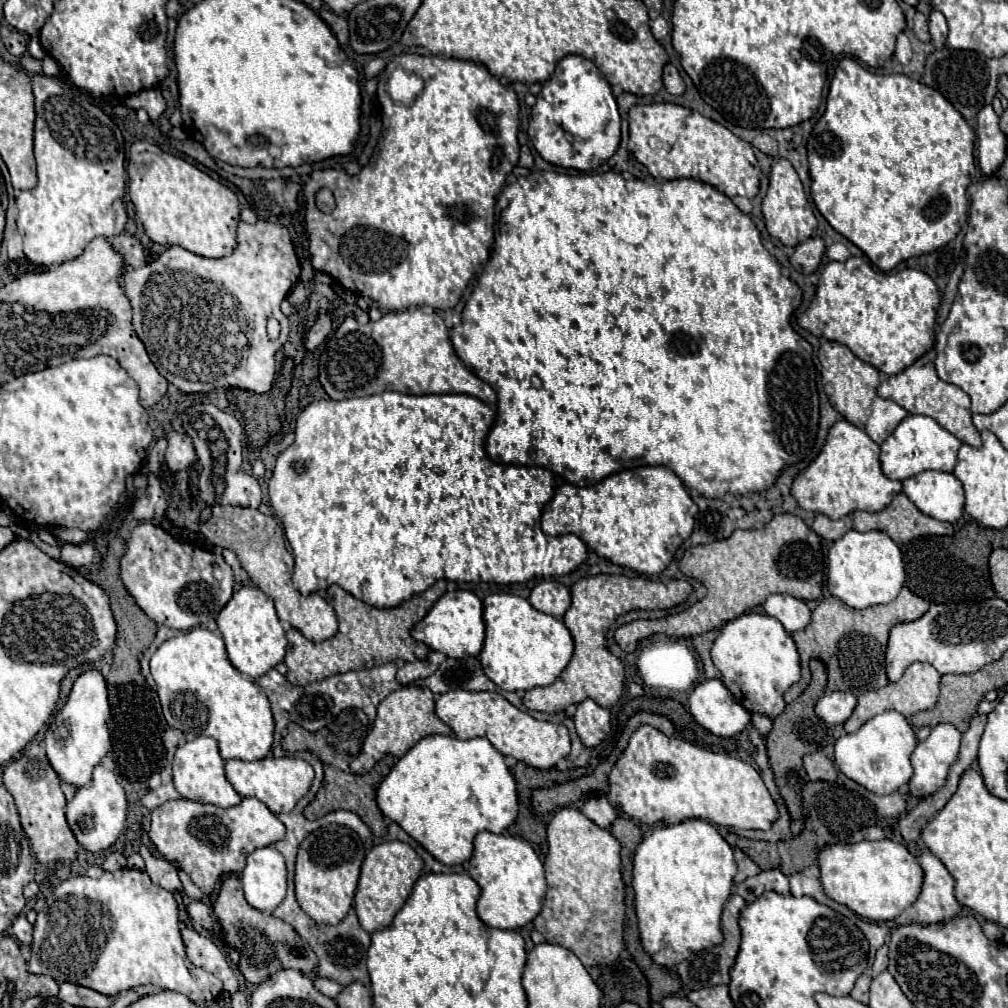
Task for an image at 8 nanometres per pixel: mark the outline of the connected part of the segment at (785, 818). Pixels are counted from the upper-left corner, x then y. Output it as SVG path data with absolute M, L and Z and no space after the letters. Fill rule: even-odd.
M777 801L777 807L779 807L779 819L773 823L773 827L768 831L741 830L736 834L749 839L763 841L783 841L783 839L789 839L791 837L791 831L789 831L791 817L789 817L789 813L787 813L787 809L785 809L785 805L781 801Z

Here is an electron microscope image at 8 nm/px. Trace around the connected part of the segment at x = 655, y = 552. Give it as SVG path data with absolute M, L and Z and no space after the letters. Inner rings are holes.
M645 465L645 467L613 473L607 479L599 481L597 485L575 487L567 483L559 487L553 499L543 509L541 529L545 535L573 533L581 537L581 541L585 541L585 545L593 549L599 557L607 555L605 559L609 559L615 565L633 569L643 575L655 575L655 573L661 573L671 563L679 545L693 533L695 513L697 513L697 505L687 495L685 485L671 469L663 465Z

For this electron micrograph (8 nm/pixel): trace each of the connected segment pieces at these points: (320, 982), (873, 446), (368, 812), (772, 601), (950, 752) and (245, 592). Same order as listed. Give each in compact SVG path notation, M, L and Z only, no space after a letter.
M313 977L313 983L315 983L315 987L323 993L323 995L327 995L327 997L335 997L343 987L341 985L337 985L335 981L329 981L329 979L323 979L323 977Z
M837 421L825 439L817 459L809 463L791 485L791 495L805 511L817 511L829 519L841 519L853 511L881 511L889 501L901 493L901 483L883 475L879 463L879 445L867 437L865 431L849 421Z
M325 767L325 781L317 793L317 801L323 805L327 813L337 809L357 813L375 837L383 837L387 833L387 825L383 813L375 805L375 787L369 783L361 785L359 781L361 777L355 777L353 773L345 773L337 767Z
M771 595L765 601L763 609L765 609L767 615L775 617L777 621L781 621L781 625L789 633L807 627L809 619L811 619L811 611L805 605L805 601L795 599L791 595Z
M937 725L925 741L919 741L913 755L913 777L909 781L909 793L913 797L933 795L943 787L947 771L959 753L961 733L949 725Z
M241 587L235 591L215 621L225 639L229 661L241 673L255 679L283 661L287 649L285 631L275 613L273 599L267 597L259 587Z

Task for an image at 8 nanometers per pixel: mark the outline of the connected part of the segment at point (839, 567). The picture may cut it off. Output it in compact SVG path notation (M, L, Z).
M847 531L843 537L833 541L829 549L829 575L827 589L839 601L851 609L865 609L879 603L889 603L897 597L905 581L903 555L891 537L883 531L859 533Z

